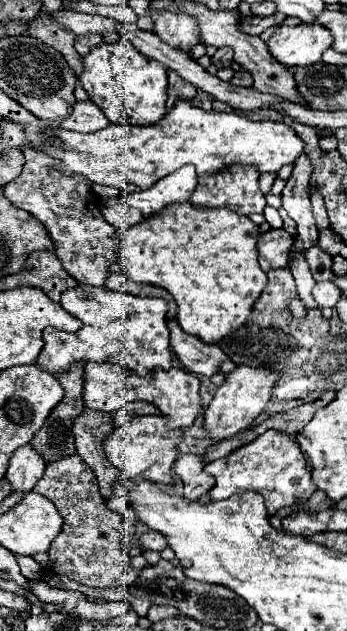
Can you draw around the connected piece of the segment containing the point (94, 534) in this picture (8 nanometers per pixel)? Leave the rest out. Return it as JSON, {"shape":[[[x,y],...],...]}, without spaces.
{"shape":[[[78,454],[50,462],[34,490],[46,496],[64,518],[64,528],[58,542],[54,540],[52,548],[48,550],[52,574],[66,576],[94,588],[128,588],[136,582],[140,570],[132,568],[128,552],[120,546],[122,516],[104,506],[94,472],[88,468],[88,464],[84,464],[84,460],[80,460]]]}

